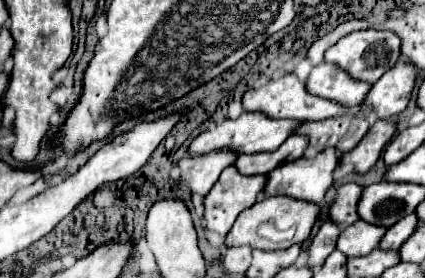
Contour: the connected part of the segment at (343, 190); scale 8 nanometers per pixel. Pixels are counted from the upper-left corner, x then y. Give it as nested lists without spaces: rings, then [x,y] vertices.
[[[357,184],[339,186],[337,194],[335,194],[335,200],[329,206],[327,218],[331,222],[337,222],[337,226],[343,226],[343,228],[357,222],[359,220],[359,216],[357,216],[357,200],[359,200],[361,190],[363,188],[357,186]]]

